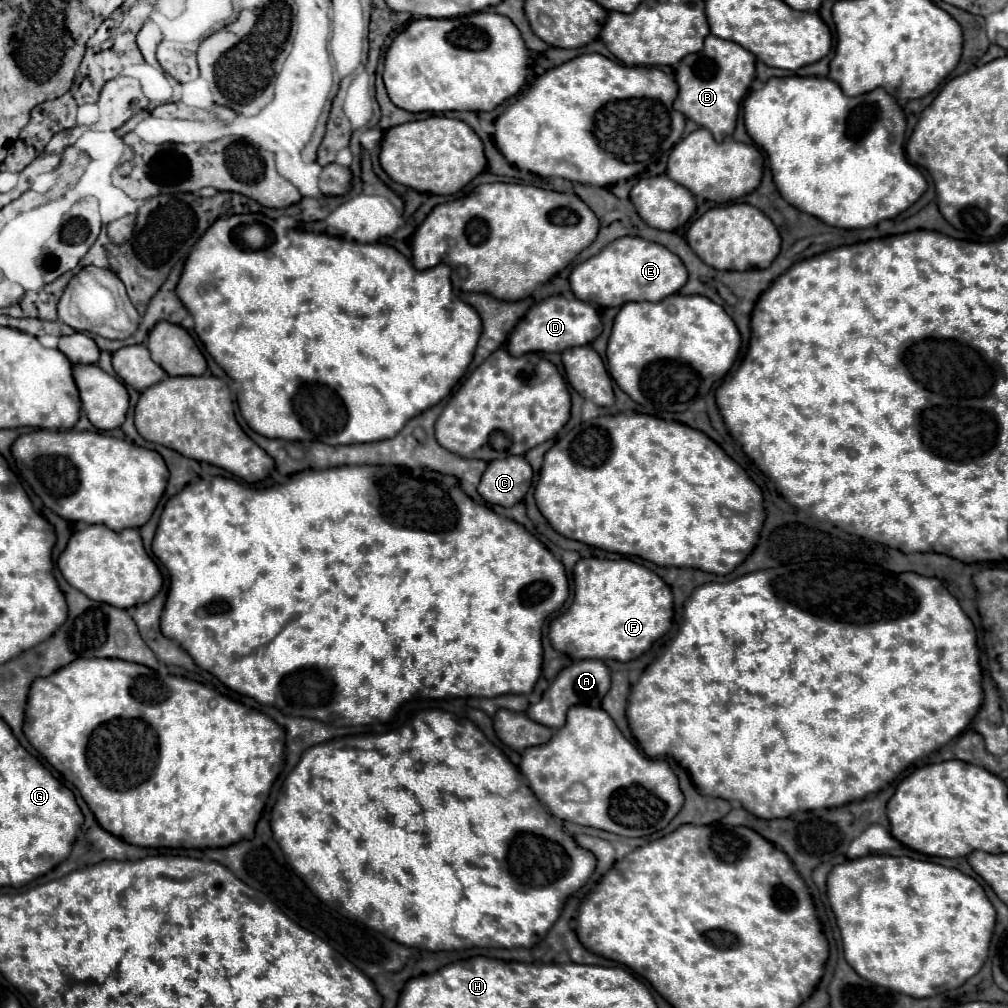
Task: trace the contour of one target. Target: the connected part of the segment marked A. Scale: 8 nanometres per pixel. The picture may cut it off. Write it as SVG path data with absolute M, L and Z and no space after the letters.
M575 661L573 665L565 667L557 675L557 679L551 683L551 687L543 693L543 699L535 705L529 705L525 713L529 719L533 719L545 727L559 729L561 725L565 725L565 713L569 711L569 707L573 707L573 705L601 707L601 701L607 695L609 687L611 687L611 673L603 661Z

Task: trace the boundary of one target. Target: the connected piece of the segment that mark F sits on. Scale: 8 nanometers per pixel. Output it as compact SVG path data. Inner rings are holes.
M581 559L573 569L575 597L569 611L549 625L553 649L571 659L631 661L671 629L673 593L651 569L629 559Z

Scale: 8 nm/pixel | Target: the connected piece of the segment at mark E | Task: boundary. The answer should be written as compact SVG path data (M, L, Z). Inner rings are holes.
M621 237L609 243L599 255L577 265L569 277L577 299L595 307L621 307L629 301L661 301L669 293L679 293L687 283L687 269L677 255L659 243L641 237Z

